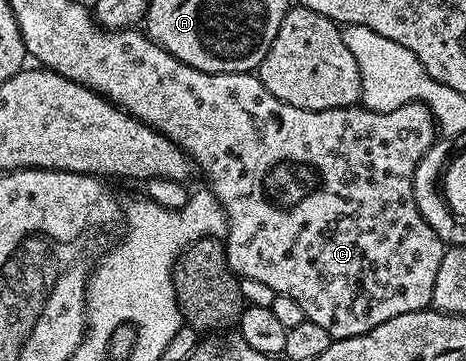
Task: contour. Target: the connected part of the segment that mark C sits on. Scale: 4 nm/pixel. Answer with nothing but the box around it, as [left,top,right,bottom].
[181,72,447,339]

